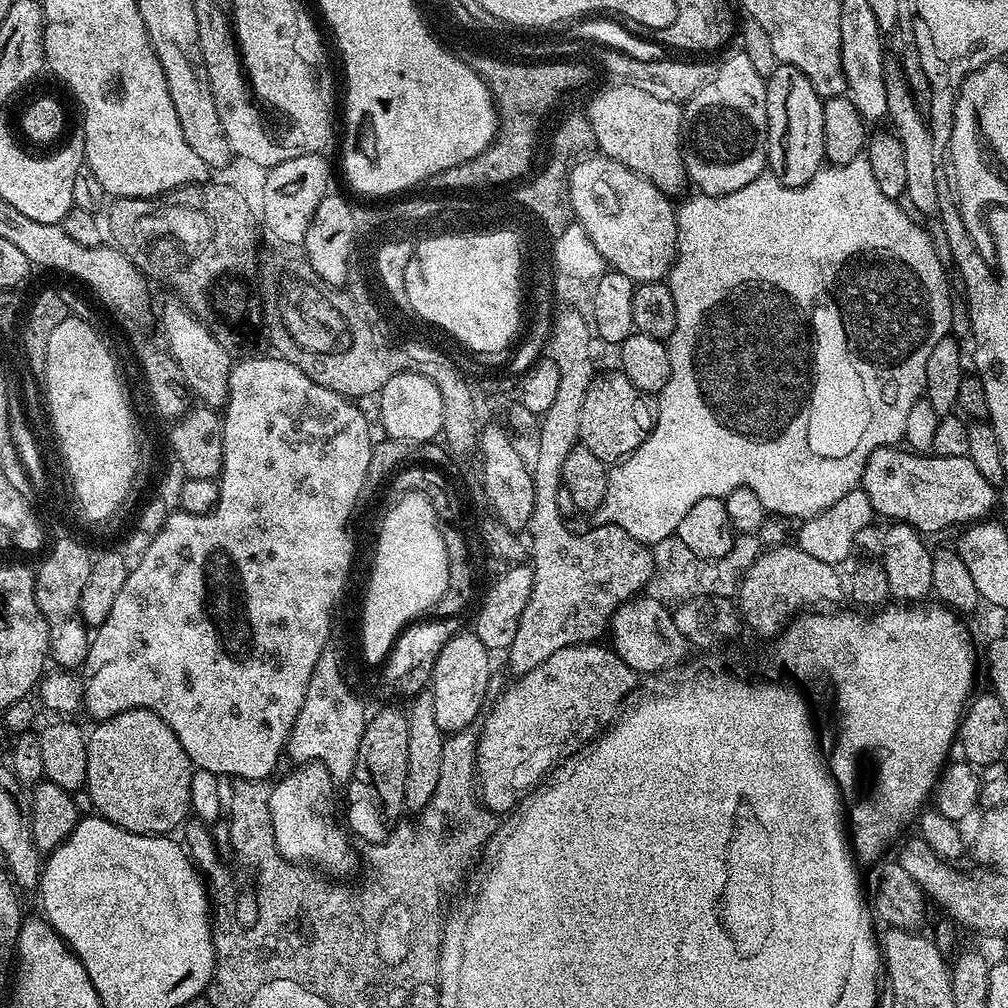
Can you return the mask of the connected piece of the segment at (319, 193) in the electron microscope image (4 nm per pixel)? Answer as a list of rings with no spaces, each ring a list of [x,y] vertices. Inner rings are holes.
[[[320,154],[299,156],[267,169],[265,176],[268,177],[265,178],[264,189],[260,192],[260,204],[264,207],[262,228],[280,244],[303,245],[306,230],[310,226],[310,217],[314,210],[318,210],[318,202],[329,195],[328,164],[322,157]]]

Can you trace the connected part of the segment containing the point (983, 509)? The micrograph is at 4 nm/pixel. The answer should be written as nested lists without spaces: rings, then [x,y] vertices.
[[[900,446],[880,448],[868,459],[864,471],[862,487],[875,513],[881,517],[889,516],[892,522],[908,524],[921,534],[944,532],[955,524],[968,526],[973,522],[983,521],[988,511],[996,504],[997,485],[986,482],[986,477],[978,471],[978,466],[966,456],[937,456],[905,450]]]

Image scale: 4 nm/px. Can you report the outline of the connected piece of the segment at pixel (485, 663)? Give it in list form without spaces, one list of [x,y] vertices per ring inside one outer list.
[[[472,630],[459,631],[442,646],[434,664],[430,690],[434,694],[434,718],[446,734],[461,732],[463,728],[473,727],[477,723],[485,707],[484,695],[488,692],[488,679],[492,676],[492,664],[488,656],[490,650],[482,646]]]

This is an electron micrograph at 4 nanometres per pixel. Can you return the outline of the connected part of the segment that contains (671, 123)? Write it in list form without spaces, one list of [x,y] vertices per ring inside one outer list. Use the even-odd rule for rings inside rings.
[[[627,82],[617,83],[617,88],[608,88],[600,92],[586,107],[586,115],[592,124],[595,147],[605,156],[612,160],[622,162],[630,170],[642,174],[658,190],[662,190],[669,198],[676,198],[676,195],[683,190],[684,184],[689,183],[688,172],[684,169],[684,149],[682,143],[682,129],[684,126],[684,114],[681,105],[674,100],[663,100],[654,98],[654,94],[644,91],[643,87],[633,86]]]

